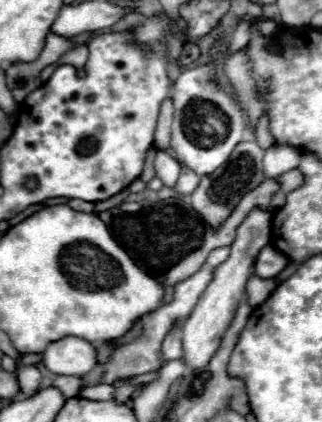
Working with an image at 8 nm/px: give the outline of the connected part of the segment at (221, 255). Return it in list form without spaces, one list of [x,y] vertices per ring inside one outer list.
[[[230,247],[214,249],[214,251],[208,255],[208,265],[210,265],[210,267],[218,267],[222,261],[226,261],[228,255],[230,255]]]

